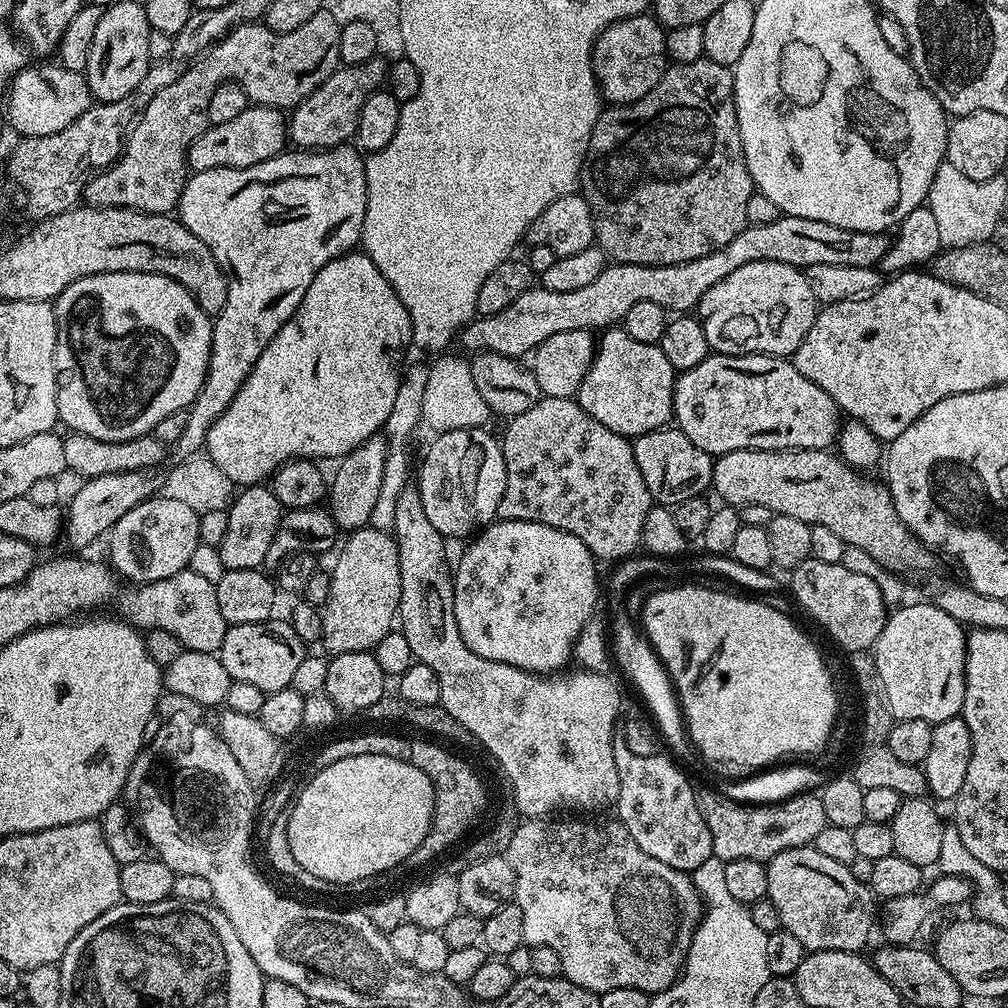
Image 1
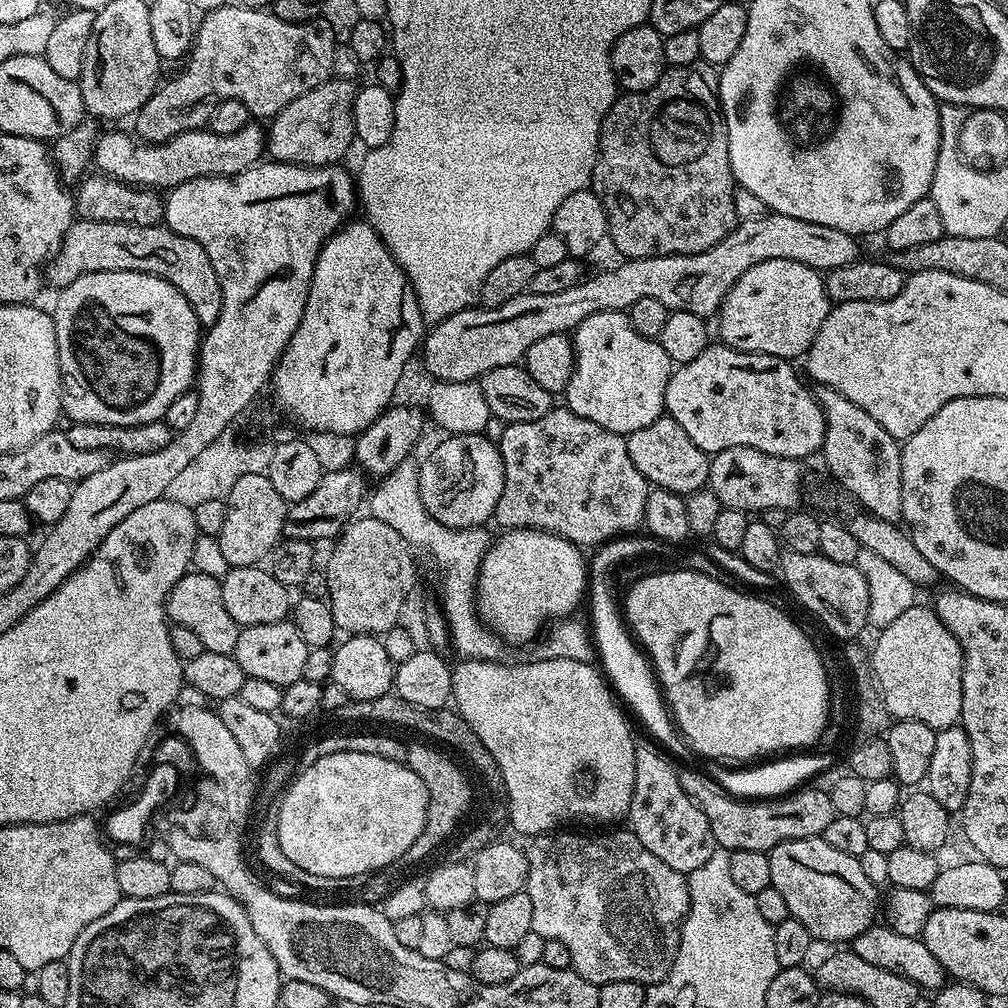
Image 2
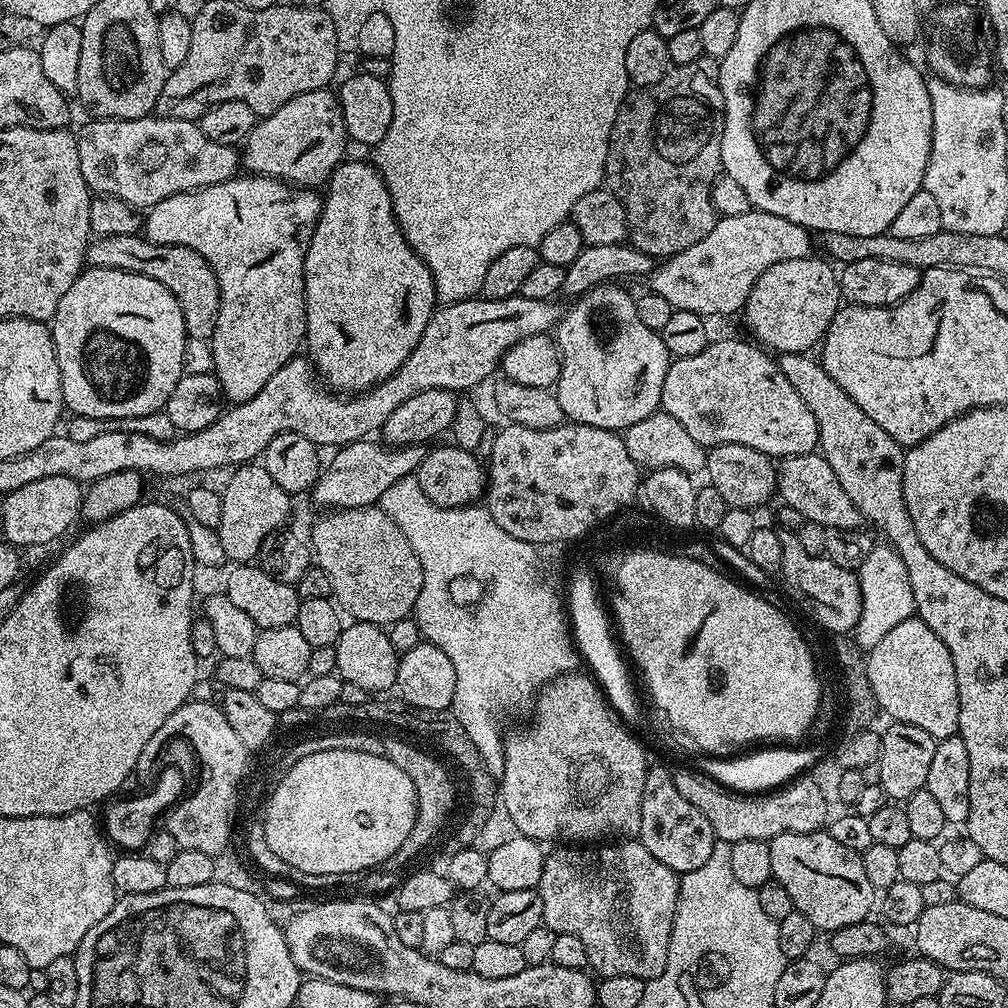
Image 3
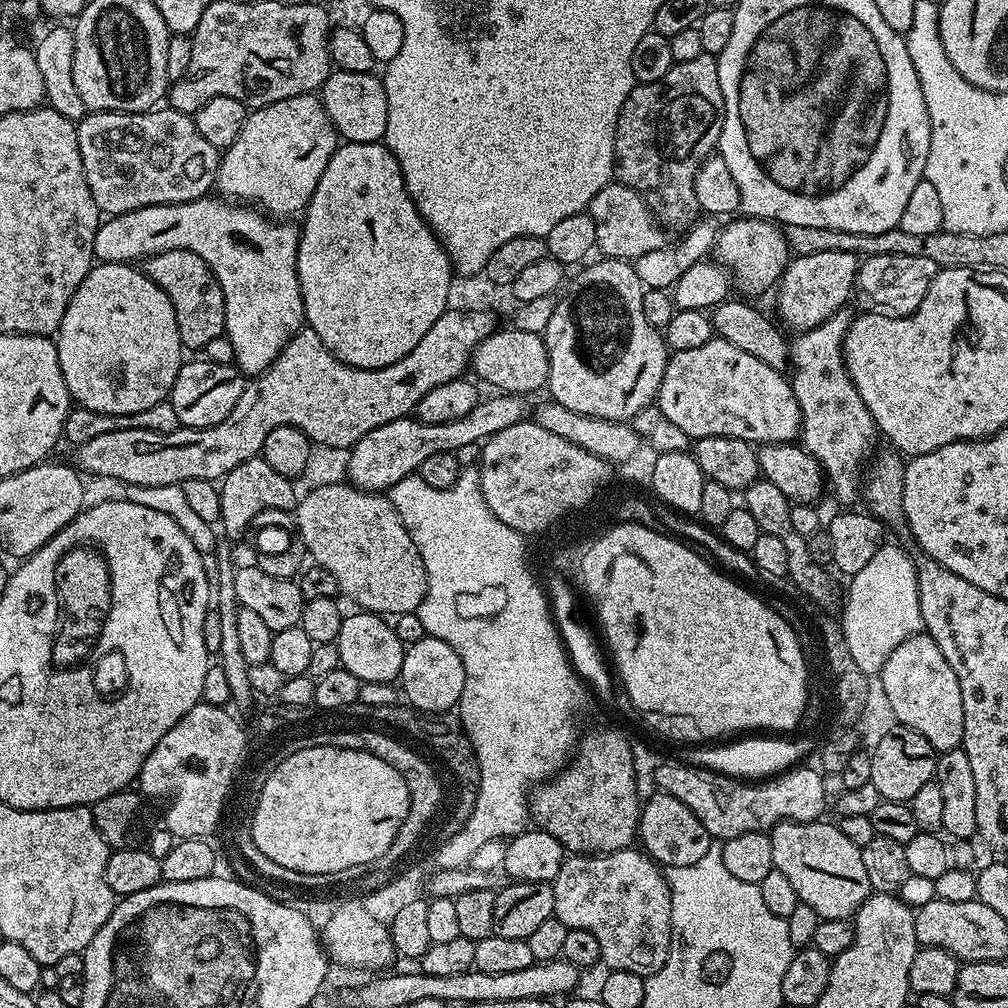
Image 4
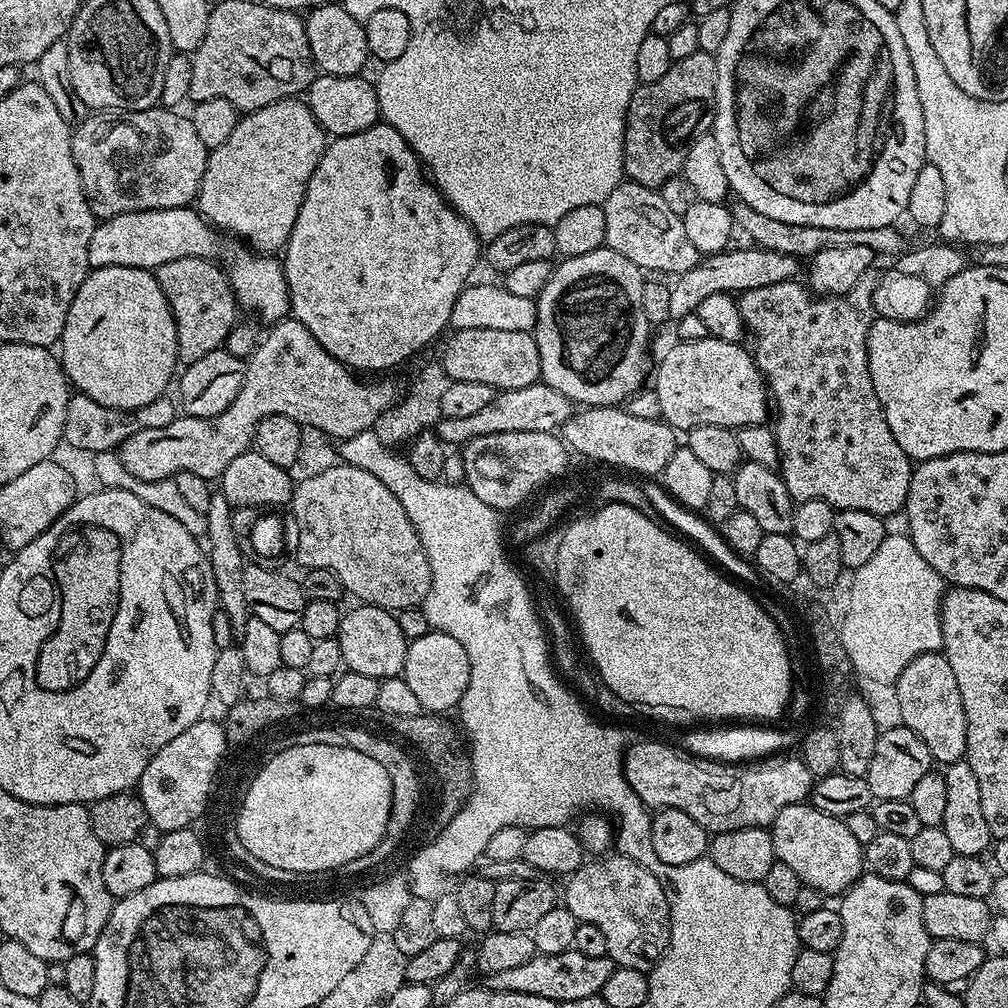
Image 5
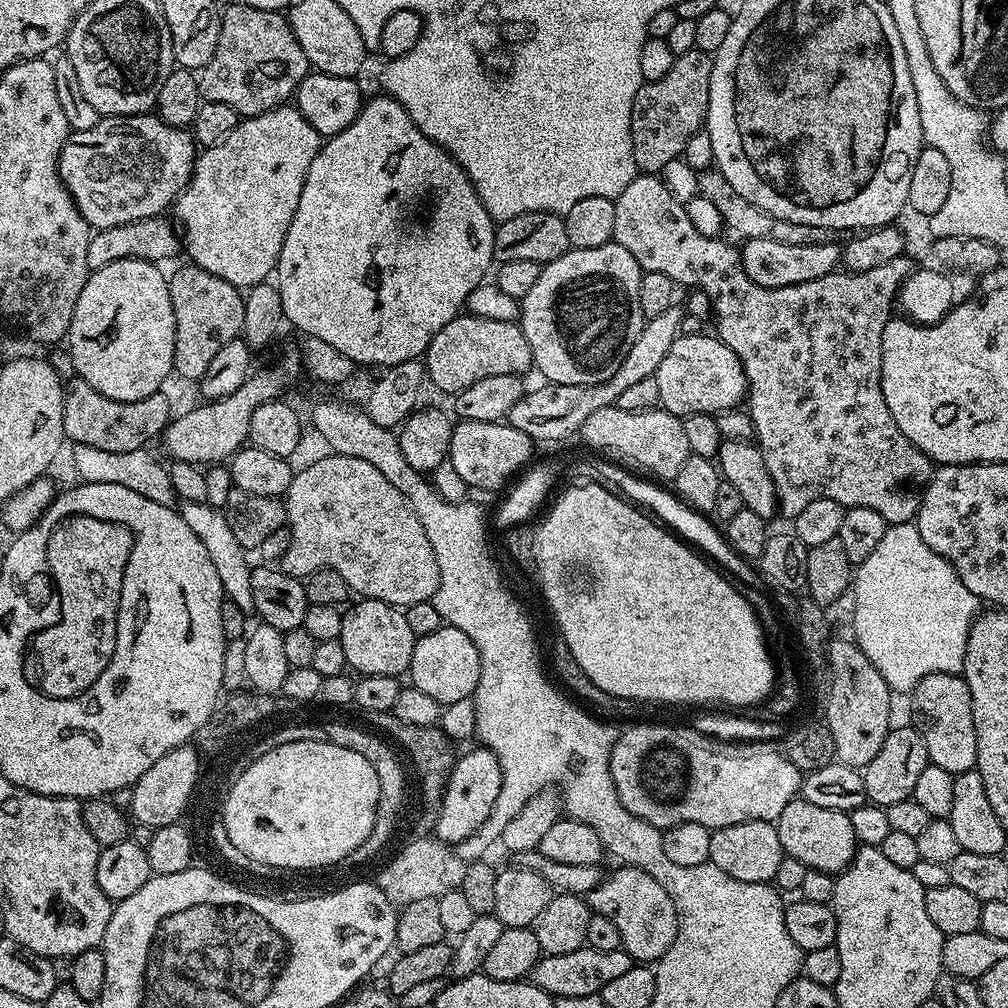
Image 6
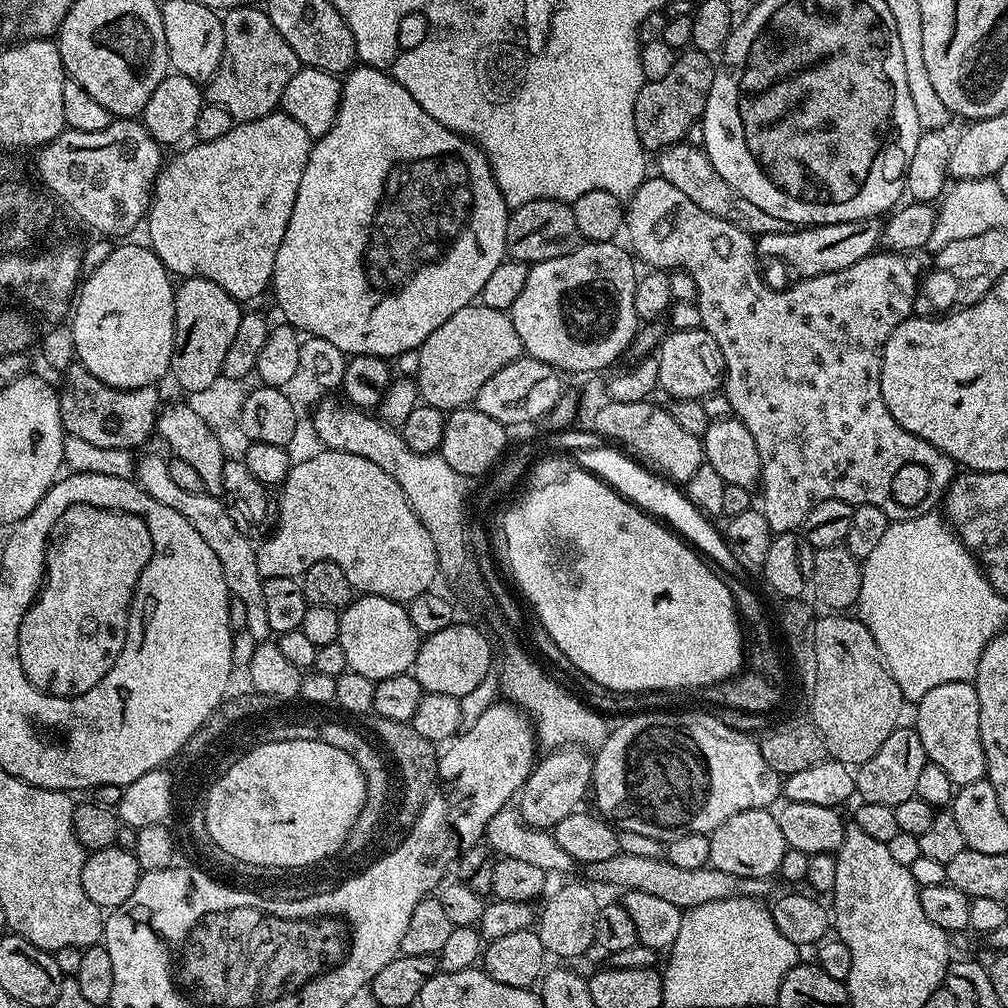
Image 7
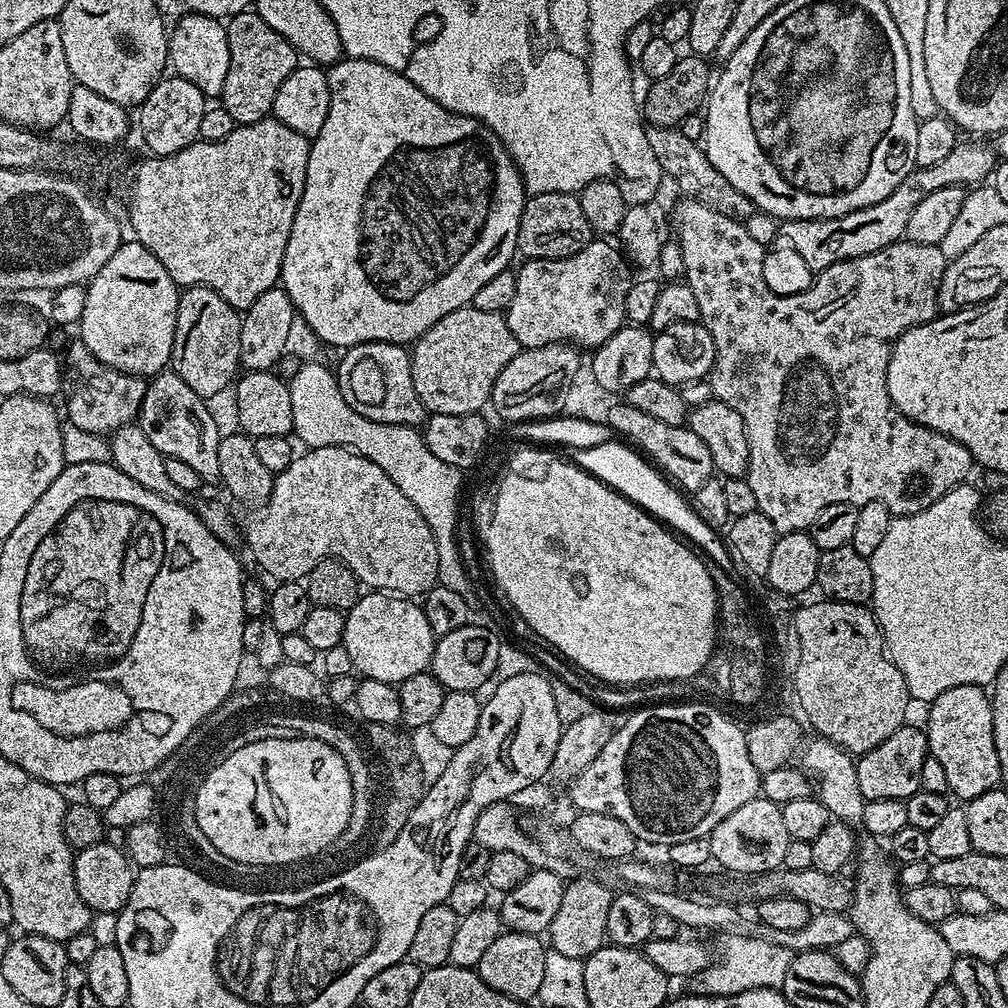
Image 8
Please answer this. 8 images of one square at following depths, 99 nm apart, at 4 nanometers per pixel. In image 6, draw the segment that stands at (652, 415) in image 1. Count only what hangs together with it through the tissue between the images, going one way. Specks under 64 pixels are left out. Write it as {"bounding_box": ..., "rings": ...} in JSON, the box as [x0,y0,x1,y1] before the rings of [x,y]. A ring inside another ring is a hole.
{"bounding_box":[518,242,646,386],"rings":[[[615,242],[590,250],[572,248],[562,254],[562,258],[554,258],[541,267],[538,282],[534,282],[530,294],[519,301],[518,323],[522,334],[526,334],[526,342],[530,342],[535,371],[540,371],[547,383],[594,386],[606,382],[606,378],[614,378],[614,370],[622,366],[622,358],[626,358],[646,323],[642,306],[638,306],[641,275],[634,254]]]}

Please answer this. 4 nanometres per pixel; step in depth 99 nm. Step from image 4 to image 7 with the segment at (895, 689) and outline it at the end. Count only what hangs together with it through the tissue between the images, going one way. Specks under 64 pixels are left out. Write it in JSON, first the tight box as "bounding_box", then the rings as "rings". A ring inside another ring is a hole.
{"bounding_box":[915,680,986,786],"rings":[[[963,680],[962,682],[942,682],[942,686],[934,686],[920,700],[915,701],[918,708],[918,720],[915,726],[918,738],[922,738],[924,753],[929,761],[938,766],[950,778],[954,786],[978,782],[986,776],[986,754],[982,750],[982,734],[978,726],[978,694],[975,683]]]}

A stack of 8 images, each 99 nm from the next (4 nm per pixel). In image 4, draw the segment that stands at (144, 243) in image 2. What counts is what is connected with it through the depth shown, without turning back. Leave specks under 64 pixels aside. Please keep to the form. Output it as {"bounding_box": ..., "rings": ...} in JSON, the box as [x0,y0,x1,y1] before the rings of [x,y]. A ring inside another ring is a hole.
{"bounding_box":[142,250,226,349],"rings":[[[166,250],[146,257],[142,271],[170,298],[180,342],[185,349],[204,348],[224,336],[226,302],[222,298],[222,286],[218,286],[218,278],[214,278],[210,266],[206,266],[198,254],[190,254],[190,250]]]}

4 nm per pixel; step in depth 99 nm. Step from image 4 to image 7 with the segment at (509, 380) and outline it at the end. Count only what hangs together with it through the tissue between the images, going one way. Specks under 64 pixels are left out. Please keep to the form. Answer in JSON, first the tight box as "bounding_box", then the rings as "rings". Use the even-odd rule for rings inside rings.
{"bounding_box":[414,302,524,410],"rings":[[[479,302],[468,304],[458,314],[446,318],[415,353],[414,381],[419,388],[419,399],[427,407],[451,410],[471,405],[478,390],[489,378],[494,378],[502,366],[521,359],[524,347],[514,330],[508,312],[494,310]]]}

